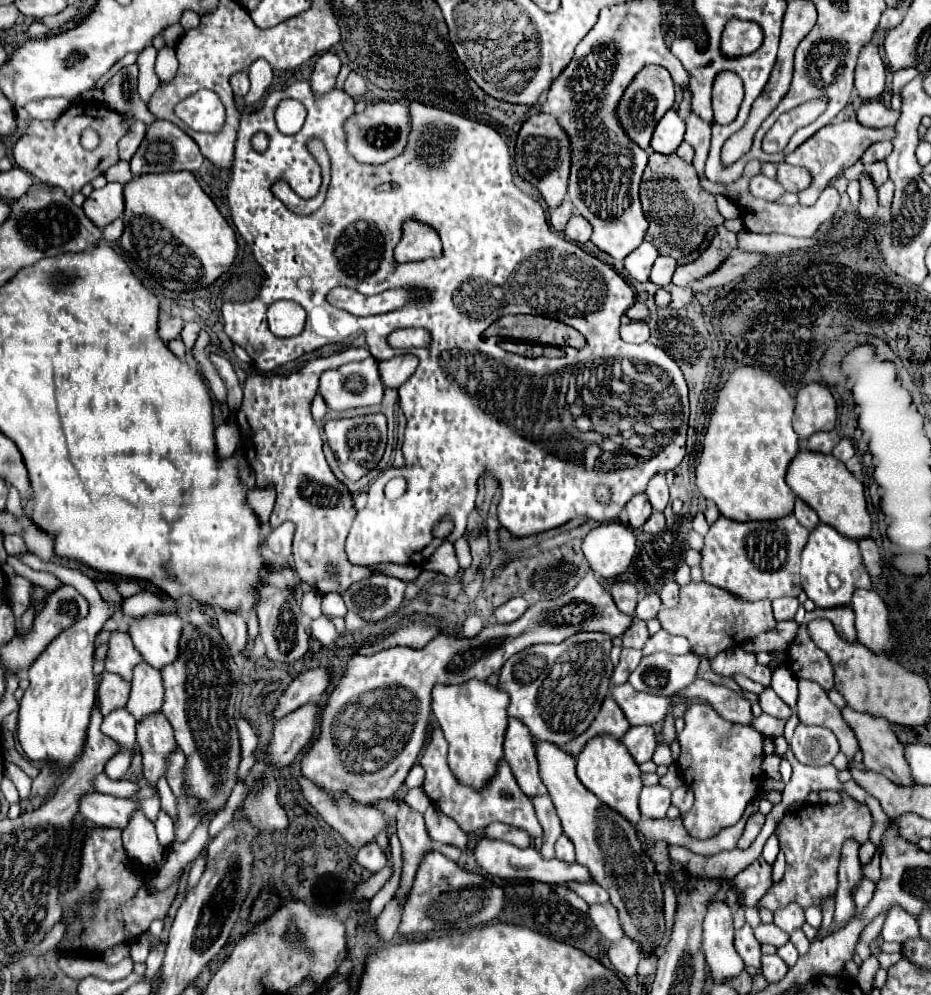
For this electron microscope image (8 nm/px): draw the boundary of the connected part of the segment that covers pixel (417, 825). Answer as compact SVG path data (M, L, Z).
M399 796L395 798L395 802L399 804L399 812L395 816L397 818L397 836L403 846L403 860L405 860L401 886L395 896L407 900L407 894L411 892L411 882L415 880L415 870L417 870L419 858L423 858L423 854L427 854L427 850L431 850L433 844L423 826L423 814L411 810L409 804Z

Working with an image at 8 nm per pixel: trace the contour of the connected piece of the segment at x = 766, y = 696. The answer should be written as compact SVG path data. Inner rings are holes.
M765 688L759 694L759 704L761 704L765 714L771 714L771 716L777 716L777 718L783 718L783 720L787 720L791 716L789 706L771 688Z

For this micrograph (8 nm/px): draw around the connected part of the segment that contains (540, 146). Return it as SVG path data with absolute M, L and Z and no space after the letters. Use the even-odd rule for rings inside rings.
M545 112L533 114L521 126L521 132L517 138L515 162L517 162L519 174L541 192L549 208L557 208L563 202L567 194L569 168L571 168L571 140L551 114L545 114ZM551 140L559 140L559 142L551 142Z

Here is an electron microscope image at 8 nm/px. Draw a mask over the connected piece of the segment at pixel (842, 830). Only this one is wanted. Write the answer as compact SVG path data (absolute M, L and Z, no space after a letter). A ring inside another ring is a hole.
M843 794L841 804L803 804L799 810L785 814L777 822L779 848L785 854L787 870L779 884L771 886L769 892L761 898L757 908L767 908L775 912L779 906L797 902L801 908L817 906L825 896L833 896L837 890L837 866L841 856L841 846L847 838L855 838L861 844L869 840L871 814L865 804L851 800Z

